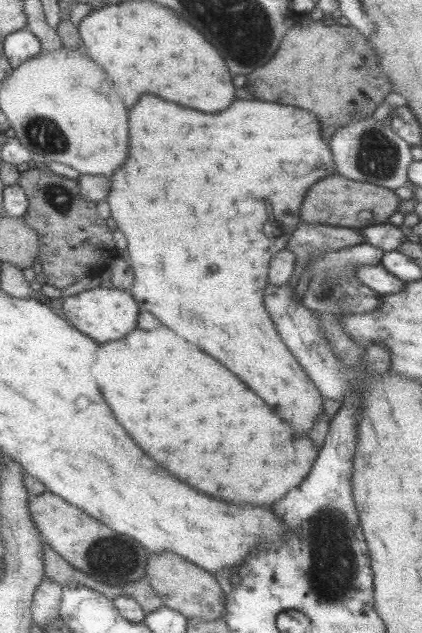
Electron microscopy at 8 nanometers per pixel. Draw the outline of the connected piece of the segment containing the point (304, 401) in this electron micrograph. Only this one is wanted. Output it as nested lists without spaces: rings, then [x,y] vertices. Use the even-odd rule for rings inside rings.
[[[143,94],[135,102],[135,106],[129,110],[129,152],[127,152],[127,160],[125,160],[125,164],[121,164],[121,168],[115,170],[115,174],[110,174],[110,191],[104,198],[104,201],[107,202],[110,208],[110,217],[116,223],[116,228],[127,239],[126,248],[128,249],[129,264],[131,265],[134,278],[128,291],[137,303],[139,310],[155,314],[155,318],[159,318],[159,322],[165,324],[169,330],[177,332],[177,336],[189,340],[199,350],[203,350],[205,354],[209,354],[211,358],[221,362],[227,370],[231,370],[249,390],[255,388],[253,392],[283,422],[287,422],[287,426],[293,430],[295,436],[303,436],[320,417],[320,414],[323,412],[323,405],[321,405],[322,396],[313,386],[307,373],[289,352],[285,343],[280,339],[270,316],[265,310],[263,291],[264,286],[268,283],[268,266],[271,257],[285,248],[289,236],[301,222],[299,214],[297,214],[297,204],[301,204],[305,190],[313,182],[317,182],[319,178],[335,174],[336,172],[333,160],[331,160],[329,145],[319,136],[319,126],[320,124],[315,114],[301,110],[301,108],[295,108],[295,106],[285,106],[285,104],[271,104],[271,102],[256,99],[235,99],[234,102],[231,102],[231,106],[227,106],[227,110],[219,110],[215,114],[203,114],[199,110],[187,110],[187,108],[175,106],[171,102],[163,102],[161,98],[155,98],[151,94]],[[283,164],[293,164],[293,166],[299,164],[299,170],[283,170]],[[281,196],[283,196],[283,204],[287,206],[287,210],[283,212],[283,220],[281,220],[281,210],[277,210]],[[233,230],[235,230],[235,236],[243,234],[243,238],[251,238],[251,240],[215,240],[215,238],[229,238],[233,234]]]

